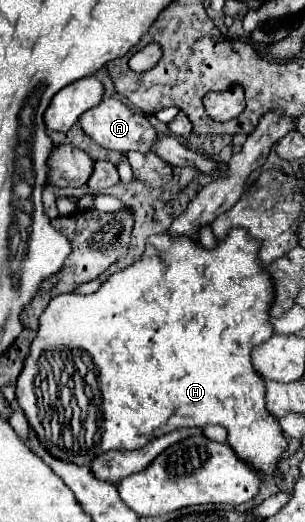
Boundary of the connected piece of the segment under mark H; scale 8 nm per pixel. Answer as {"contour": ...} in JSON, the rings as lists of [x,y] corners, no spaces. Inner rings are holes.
{"contour":[[[234,227],[232,231],[228,231],[228,235],[224,239],[218,239],[216,247],[212,247],[212,249],[206,249],[202,243],[192,243],[192,239],[184,239],[184,235],[180,235],[180,239],[172,239],[172,235],[168,235],[168,231],[166,231],[166,233],[148,237],[144,255],[130,267],[110,275],[96,293],[92,293],[92,295],[66,293],[66,295],[52,297],[46,311],[40,317],[42,325],[38,329],[36,339],[30,343],[30,353],[24,359],[24,369],[20,371],[18,381],[16,381],[16,399],[18,399],[20,407],[24,409],[28,423],[34,427],[40,443],[58,459],[64,459],[64,461],[70,461],[76,465],[90,465],[90,461],[94,457],[98,457],[100,453],[106,453],[110,449],[144,447],[150,439],[166,435],[170,431],[212,423],[212,425],[222,425],[228,429],[228,445],[236,451],[236,455],[240,459],[244,459],[246,463],[250,463],[252,467],[262,471],[266,477],[274,475],[276,463],[282,457],[282,453],[286,451],[286,441],[284,441],[278,421],[272,419],[272,415],[268,415],[268,409],[264,407],[264,383],[266,381],[262,381],[260,375],[256,375],[256,369],[252,367],[252,359],[250,359],[250,349],[258,343],[264,343],[272,335],[272,323],[270,323],[272,279],[268,279],[266,267],[260,263],[260,259],[256,259],[258,249],[260,249],[260,241],[248,239],[248,231],[242,231],[242,227]],[[70,349],[84,349],[86,353],[90,353],[94,359],[94,365],[98,369],[98,385],[100,385],[100,393],[102,393],[102,405],[100,403],[88,405],[88,411],[80,409],[74,391],[68,387],[66,381],[62,381],[62,375],[68,375],[68,371],[66,371],[68,365],[72,369]]]}

